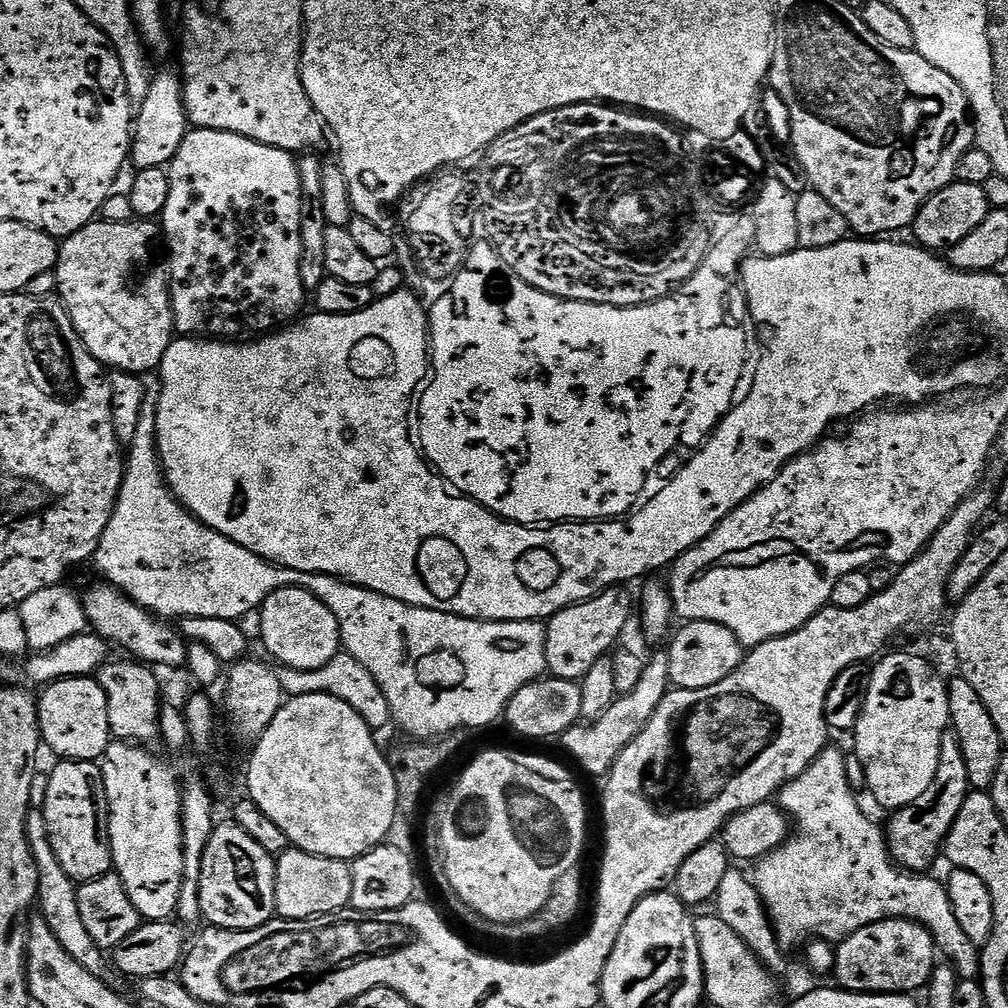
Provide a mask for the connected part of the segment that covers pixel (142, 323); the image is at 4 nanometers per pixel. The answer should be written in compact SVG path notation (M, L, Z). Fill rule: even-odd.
M93 222L59 245L55 266L59 299L72 319L72 325L82 338L86 350L104 365L117 372L148 374L159 369L166 350L174 339L170 272L160 261L162 232L152 222L109 224Z

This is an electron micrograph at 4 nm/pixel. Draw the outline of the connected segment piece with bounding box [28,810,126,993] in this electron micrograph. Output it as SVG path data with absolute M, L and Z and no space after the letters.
M29 811L28 841L38 866L38 882L40 883L40 895L38 897L39 915L46 922L46 926L50 926L50 930L58 938L58 942L62 942L66 954L70 954L70 958L74 958L74 962L78 962L78 966L91 968L91 974L94 977L101 980L108 988L121 993L124 990L124 983L126 983L125 977L113 967L99 968L96 965L100 960L100 956L102 956L101 949L93 944L90 934L86 934L86 926L82 926L82 922L77 922L76 920L78 915L77 885L68 877L66 870L62 870L62 866L50 846L50 838L46 830L43 811Z

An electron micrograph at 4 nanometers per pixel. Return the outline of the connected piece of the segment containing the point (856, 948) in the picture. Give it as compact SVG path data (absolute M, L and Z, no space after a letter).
M901 918L862 926L839 941L834 951L835 983L846 992L870 992L874 996L916 994L931 980L938 963L938 949L931 932L914 920Z

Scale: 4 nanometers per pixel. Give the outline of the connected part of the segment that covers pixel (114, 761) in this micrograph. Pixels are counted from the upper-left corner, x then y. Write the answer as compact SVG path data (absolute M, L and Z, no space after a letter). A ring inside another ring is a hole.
M112 742L99 761L106 801L106 835L112 850L112 868L126 886L130 902L145 921L166 920L175 913L183 878L183 838L181 836L181 785L162 761L132 742Z

